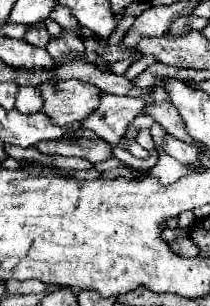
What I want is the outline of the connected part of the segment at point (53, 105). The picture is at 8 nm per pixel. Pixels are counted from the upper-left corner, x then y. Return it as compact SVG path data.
M75 79L59 81L57 85L41 83L39 91L43 95L41 111L53 125L79 123L95 111L95 105L99 103L99 89Z

